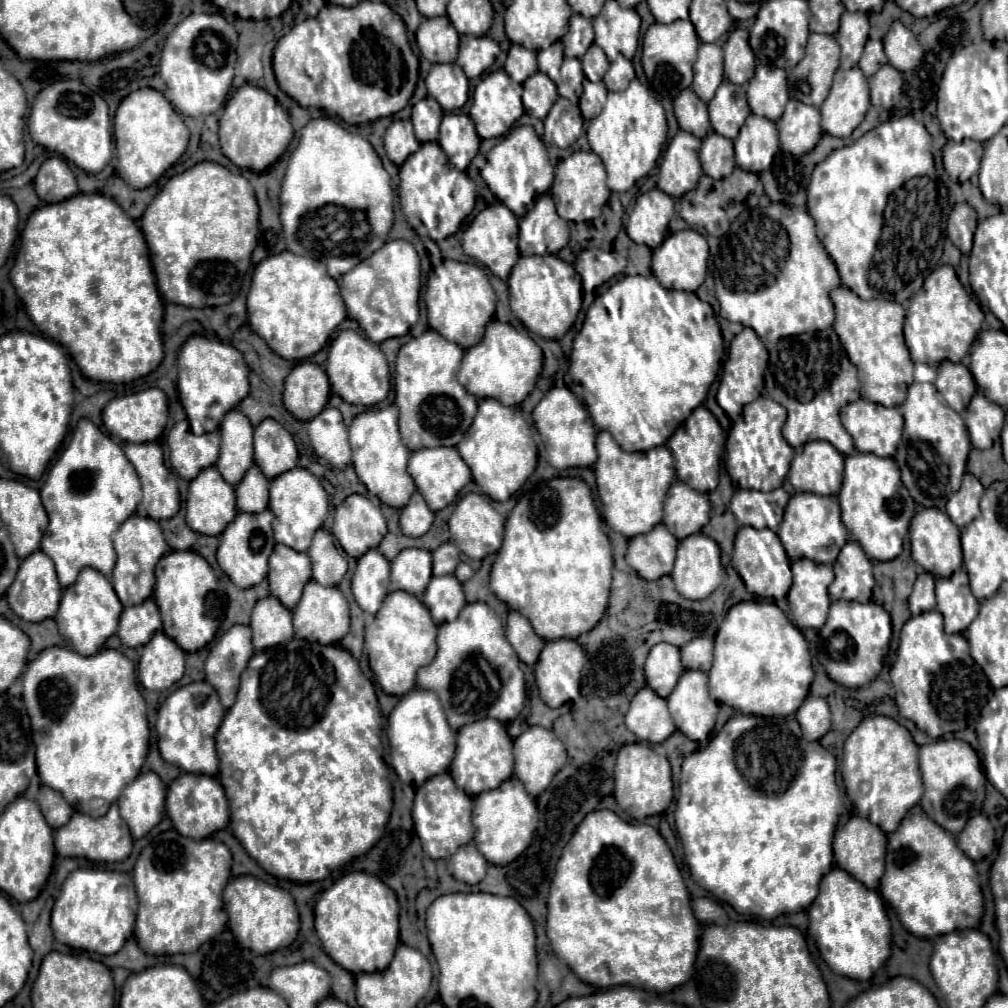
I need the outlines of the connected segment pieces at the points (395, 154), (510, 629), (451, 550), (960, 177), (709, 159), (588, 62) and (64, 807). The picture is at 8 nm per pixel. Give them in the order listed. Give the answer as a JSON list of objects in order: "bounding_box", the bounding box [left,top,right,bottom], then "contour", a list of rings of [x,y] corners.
[{"bounding_box":[384,120,420,164],"contour":[[[394,120],[392,126],[386,130],[384,136],[384,148],[388,158],[394,164],[402,164],[412,152],[420,148],[420,142],[414,136],[414,128],[410,120]]]},{"bounding_box":[506,612,544,666],"contour":[[[510,612],[508,614],[506,638],[514,646],[514,650],[518,652],[520,660],[526,666],[534,666],[536,664],[538,654],[542,652],[544,640],[540,636],[536,636],[536,632],[532,630],[530,622],[522,614],[518,614],[518,612]]]},{"bounding_box":[432,542,460,576],"contour":[[[446,542],[432,552],[432,558],[434,558],[434,576],[452,574],[460,562],[460,550],[454,544]]]},{"bounding_box":[942,140,982,182],"contour":[[[974,140],[948,142],[942,148],[942,156],[944,156],[944,170],[948,172],[950,180],[964,182],[978,172],[982,158],[982,144]]]},{"bounding_box":[700,132,734,178],"contour":[[[710,132],[706,138],[702,138],[700,162],[702,162],[704,174],[712,178],[726,178],[726,174],[732,174],[734,170],[732,140],[722,138],[716,132]]]},{"bounding_box":[582,44,610,82],"contour":[[[596,44],[590,46],[590,50],[582,58],[582,70],[590,82],[602,82],[608,66],[610,66],[610,62],[608,62],[604,50],[598,48]]]},{"bounding_box":[36,786,72,830],"contour":[[[40,786],[40,794],[38,794],[36,802],[40,804],[40,810],[42,810],[46,822],[54,830],[64,826],[70,820],[70,816],[72,816],[70,804],[62,798],[62,794],[58,794],[56,790],[50,790],[48,786]]]}]

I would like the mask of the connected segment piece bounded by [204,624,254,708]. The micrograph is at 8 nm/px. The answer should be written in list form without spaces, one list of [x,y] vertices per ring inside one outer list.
[[[232,626],[210,650],[206,660],[206,682],[218,690],[218,698],[224,708],[234,704],[240,674],[252,658],[252,642],[248,626]]]

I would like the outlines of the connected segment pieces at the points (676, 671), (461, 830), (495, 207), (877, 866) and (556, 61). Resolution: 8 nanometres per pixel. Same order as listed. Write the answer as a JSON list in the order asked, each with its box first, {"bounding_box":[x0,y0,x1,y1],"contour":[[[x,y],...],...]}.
[{"bounding_box":[644,644,684,698],"contour":[[[656,644],[646,660],[644,666],[646,672],[646,684],[662,698],[668,698],[674,690],[680,674],[684,672],[684,666],[680,662],[680,650],[672,644]]]},{"bounding_box":[412,772,474,858],"contour":[[[448,772],[438,774],[430,778],[426,784],[422,784],[416,790],[412,818],[414,818],[414,830],[422,842],[424,852],[430,858],[450,858],[454,850],[468,844],[474,836],[472,826],[472,798],[468,794],[458,794],[458,788],[454,786],[454,780]]]},{"bounding_box":[462,202,520,280],"contour":[[[500,202],[484,208],[474,218],[474,222],[468,226],[468,230],[464,232],[462,248],[464,248],[464,252],[468,256],[472,256],[474,260],[488,266],[492,274],[500,276],[502,280],[508,280],[508,274],[510,274],[512,266],[520,258],[520,252],[518,252],[518,220],[516,220],[516,216],[506,206],[502,206]]]},{"bounding_box":[834,816,886,890],"contour":[[[852,816],[842,828],[836,830],[834,836],[834,860],[836,864],[846,870],[850,876],[858,878],[866,888],[874,890],[880,884],[884,874],[884,856],[886,856],[886,834],[874,826],[868,818]]]},{"bounding_box":[538,42,564,86],"contour":[[[554,42],[554,46],[550,46],[550,50],[540,50],[538,52],[538,70],[546,76],[550,76],[550,80],[558,86],[560,82],[560,66],[562,66],[564,54],[562,54],[562,44]]]}]

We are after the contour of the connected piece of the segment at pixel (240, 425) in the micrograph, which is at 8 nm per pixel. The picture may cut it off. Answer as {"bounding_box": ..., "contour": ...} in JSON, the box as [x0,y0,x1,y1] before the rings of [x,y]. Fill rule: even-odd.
{"bounding_box":[216,410,254,484],"contour":[[[230,410],[220,426],[222,448],[216,468],[230,484],[238,484],[244,472],[254,464],[254,448],[252,448],[252,424],[240,410]]]}

